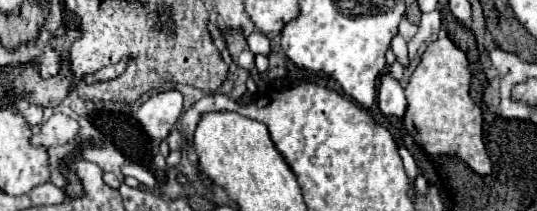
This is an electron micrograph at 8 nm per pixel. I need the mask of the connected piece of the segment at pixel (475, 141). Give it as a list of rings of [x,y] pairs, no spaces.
[[[446,34],[430,42],[406,86],[408,108],[404,126],[414,142],[424,146],[428,154],[456,154],[476,174],[488,176],[492,164],[482,140],[482,110],[470,98],[470,82],[472,74],[466,54]]]

